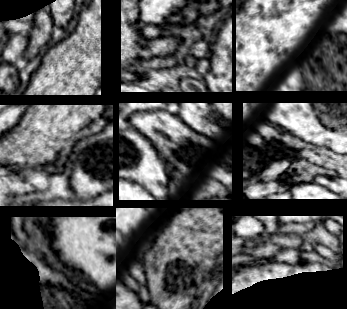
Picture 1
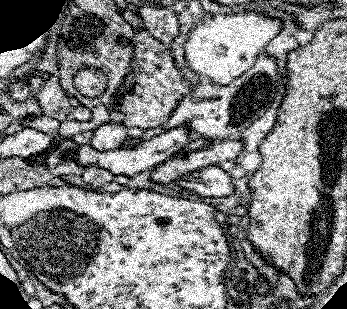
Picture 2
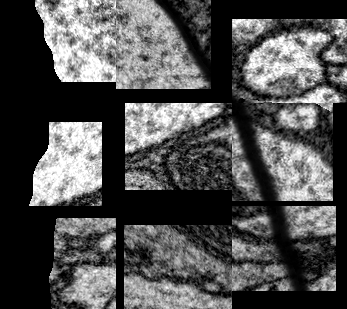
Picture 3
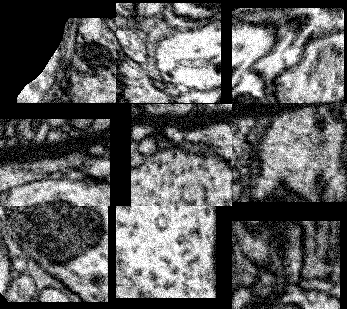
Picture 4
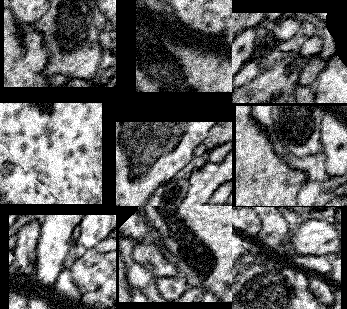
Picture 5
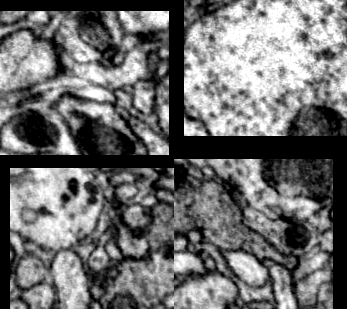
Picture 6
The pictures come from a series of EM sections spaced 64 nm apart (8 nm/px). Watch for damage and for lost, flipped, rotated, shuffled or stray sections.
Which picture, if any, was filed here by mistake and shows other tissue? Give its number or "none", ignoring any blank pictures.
3

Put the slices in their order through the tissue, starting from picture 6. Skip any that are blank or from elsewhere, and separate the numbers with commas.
6, 1, 4, 2, 5

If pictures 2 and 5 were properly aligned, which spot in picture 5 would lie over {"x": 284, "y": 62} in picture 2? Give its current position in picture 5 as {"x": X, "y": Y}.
{"x": 290, "y": 171}

